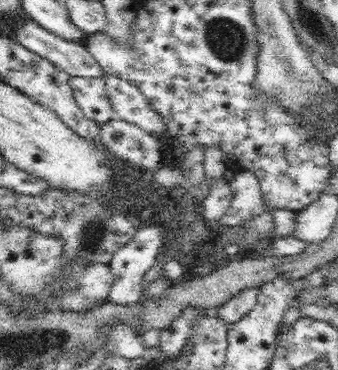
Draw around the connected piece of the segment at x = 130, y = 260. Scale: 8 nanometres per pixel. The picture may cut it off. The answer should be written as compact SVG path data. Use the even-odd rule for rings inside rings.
M148 220L136 228L134 238L118 252L115 252L113 259L108 264L111 275L114 277L114 284L111 293L109 293L109 301L123 306L138 302L142 295L145 274L147 274L150 266L160 254L165 239L166 235L163 228L154 226Z

